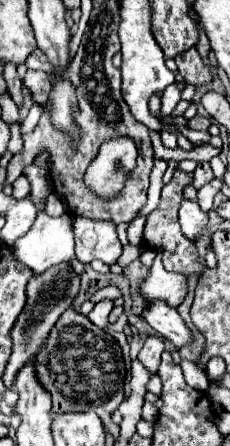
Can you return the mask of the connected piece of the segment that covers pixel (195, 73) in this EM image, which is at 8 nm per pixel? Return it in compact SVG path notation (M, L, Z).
M190 48L190 50L182 52L182 56L174 58L174 60L176 60L178 72L184 76L186 84L202 86L202 84L212 82L212 74L210 74L208 66L202 62L202 58L200 58L196 48Z

